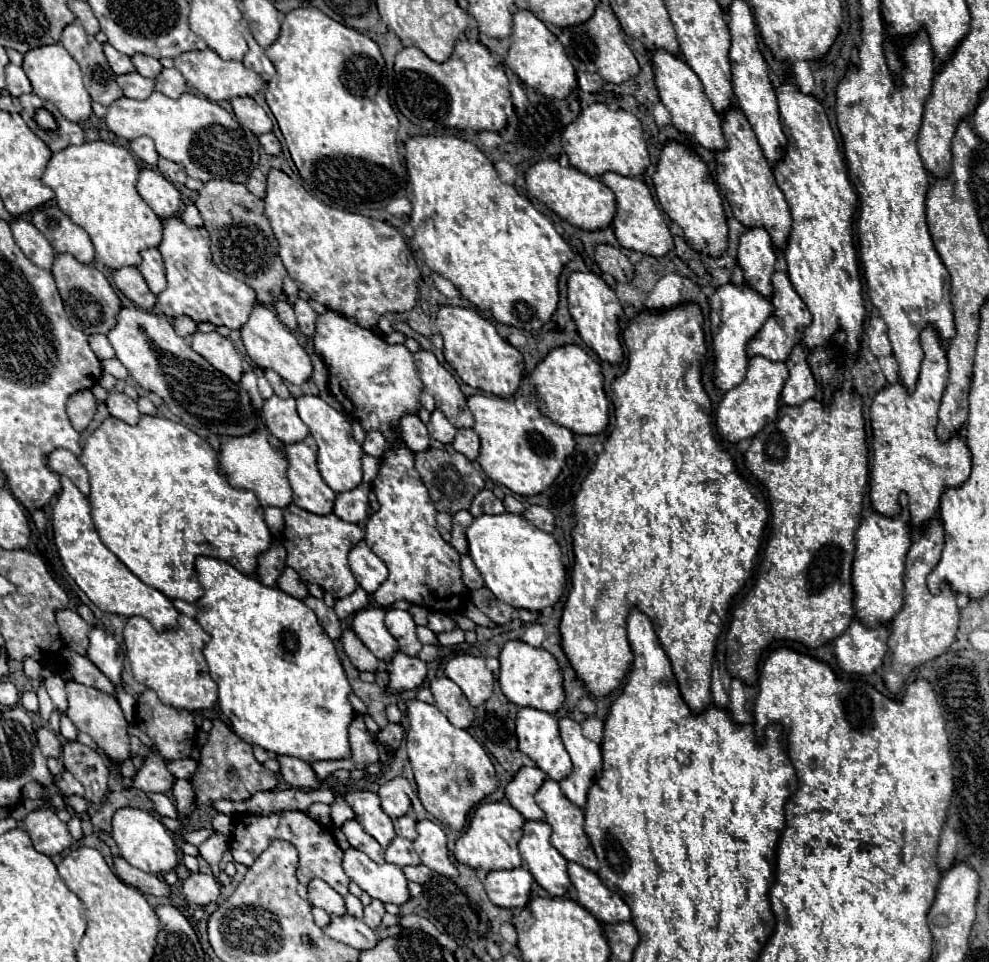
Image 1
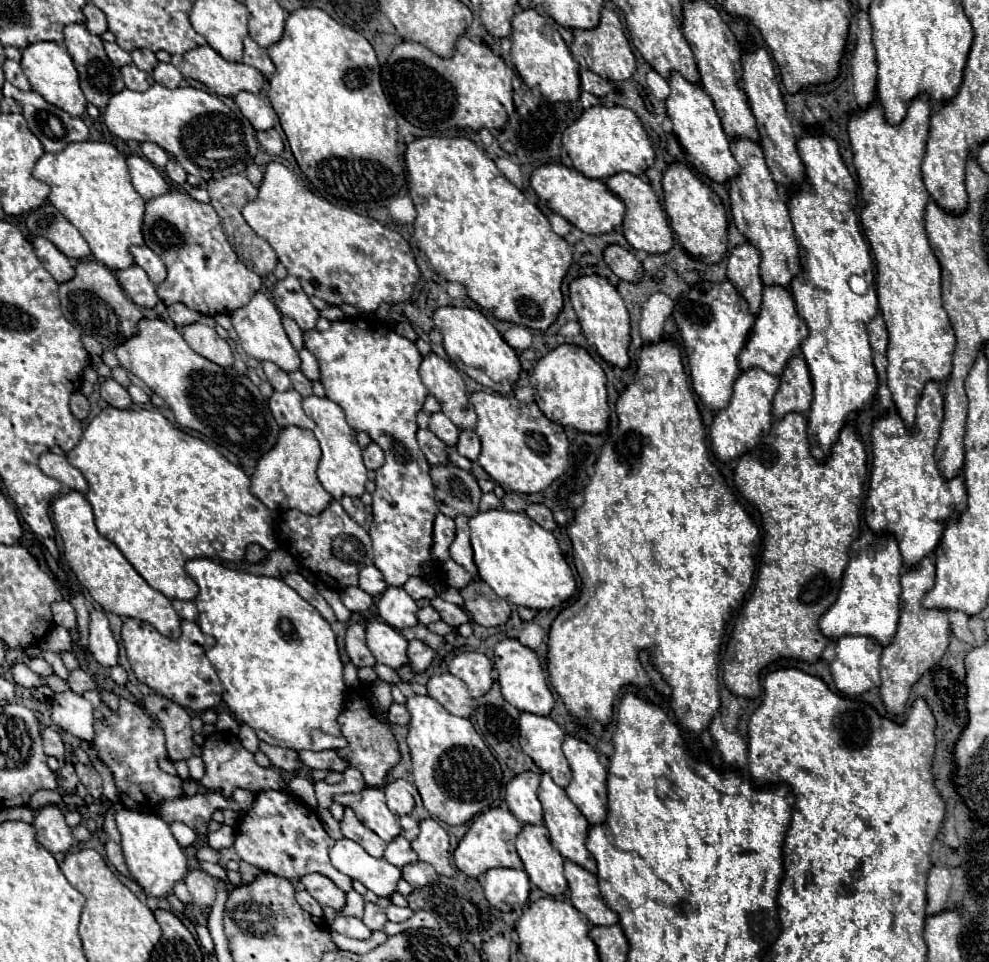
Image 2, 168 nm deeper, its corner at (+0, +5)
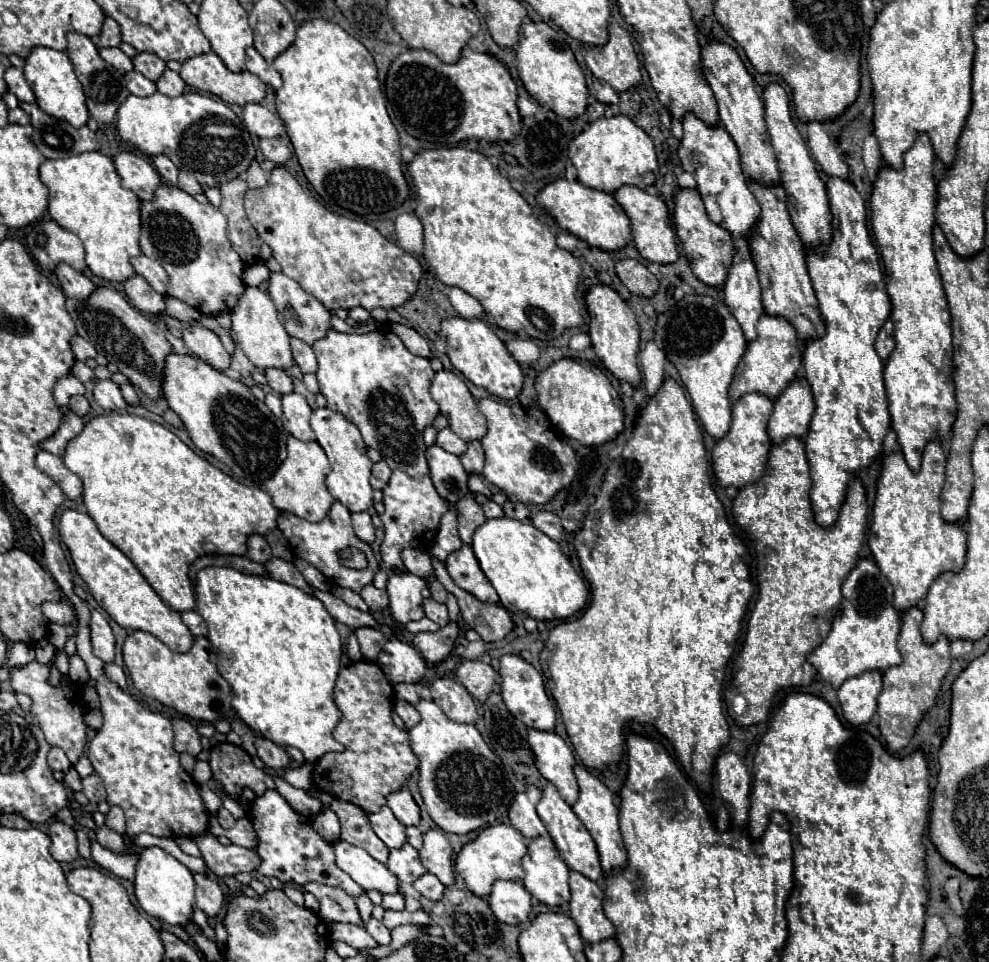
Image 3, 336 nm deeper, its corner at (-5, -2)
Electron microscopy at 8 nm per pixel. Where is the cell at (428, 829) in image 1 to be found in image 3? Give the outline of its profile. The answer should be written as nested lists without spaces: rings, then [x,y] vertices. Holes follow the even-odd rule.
[[[430,830],[424,834],[424,848],[420,850],[422,864],[432,872],[444,886],[454,884],[452,870],[452,848],[442,830]]]

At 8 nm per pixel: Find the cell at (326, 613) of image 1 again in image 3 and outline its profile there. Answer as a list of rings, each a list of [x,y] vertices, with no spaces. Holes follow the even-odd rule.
[[[270,558],[266,564],[264,564],[264,570],[268,572],[268,576],[272,576],[274,580],[280,580],[280,582],[286,582],[286,584],[292,584],[308,594],[312,594],[312,588],[306,584],[304,576],[296,570],[296,566],[292,562],[286,562],[282,558]]]

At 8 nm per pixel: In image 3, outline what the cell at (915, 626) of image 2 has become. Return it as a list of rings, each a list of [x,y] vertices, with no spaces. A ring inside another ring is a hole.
[[[910,608],[902,616],[902,630],[898,636],[898,650],[902,652],[902,664],[896,668],[888,668],[884,672],[884,686],[878,696],[878,728],[888,742],[888,748],[892,752],[908,746],[912,740],[920,720],[924,714],[936,704],[940,684],[950,670],[950,642],[940,636],[940,640],[932,646],[926,646],[920,634],[920,624],[922,624],[922,610],[920,608]]]

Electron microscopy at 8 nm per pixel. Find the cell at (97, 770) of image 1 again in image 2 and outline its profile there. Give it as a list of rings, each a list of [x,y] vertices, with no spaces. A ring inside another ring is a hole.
[[[75,763],[75,771],[77,771],[81,783],[85,785],[85,789],[87,789],[95,799],[101,799],[103,789],[101,789],[101,777],[97,775],[97,771],[95,771],[91,765],[85,765],[85,763]]]

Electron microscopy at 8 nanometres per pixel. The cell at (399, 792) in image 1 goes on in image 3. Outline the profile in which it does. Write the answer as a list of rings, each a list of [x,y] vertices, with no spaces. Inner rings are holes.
[[[402,788],[388,796],[388,808],[404,826],[418,826],[420,824],[420,808],[414,802],[408,788]]]

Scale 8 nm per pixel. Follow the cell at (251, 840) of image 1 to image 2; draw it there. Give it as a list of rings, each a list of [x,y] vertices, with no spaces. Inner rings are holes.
[[[261,791],[255,797],[253,807],[241,817],[235,831],[235,851],[237,855],[255,865],[257,869],[283,875],[297,881],[309,873],[321,873],[329,877],[341,891],[351,891],[351,879],[331,865],[329,849],[335,841],[325,833],[315,809],[297,801],[297,797],[285,791]]]

